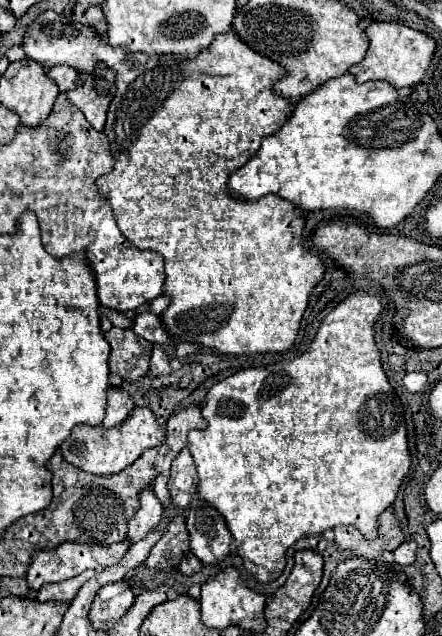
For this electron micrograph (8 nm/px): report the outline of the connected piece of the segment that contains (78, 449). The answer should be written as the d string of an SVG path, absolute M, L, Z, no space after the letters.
M134 408L132 414L126 418L126 422L118 428L76 426L68 436L68 440L60 446L60 454L80 470L106 476L106 474L118 474L126 466L130 466L134 460L142 456L144 450L162 446L162 440L164 440L164 428L156 424L154 414L148 408Z

